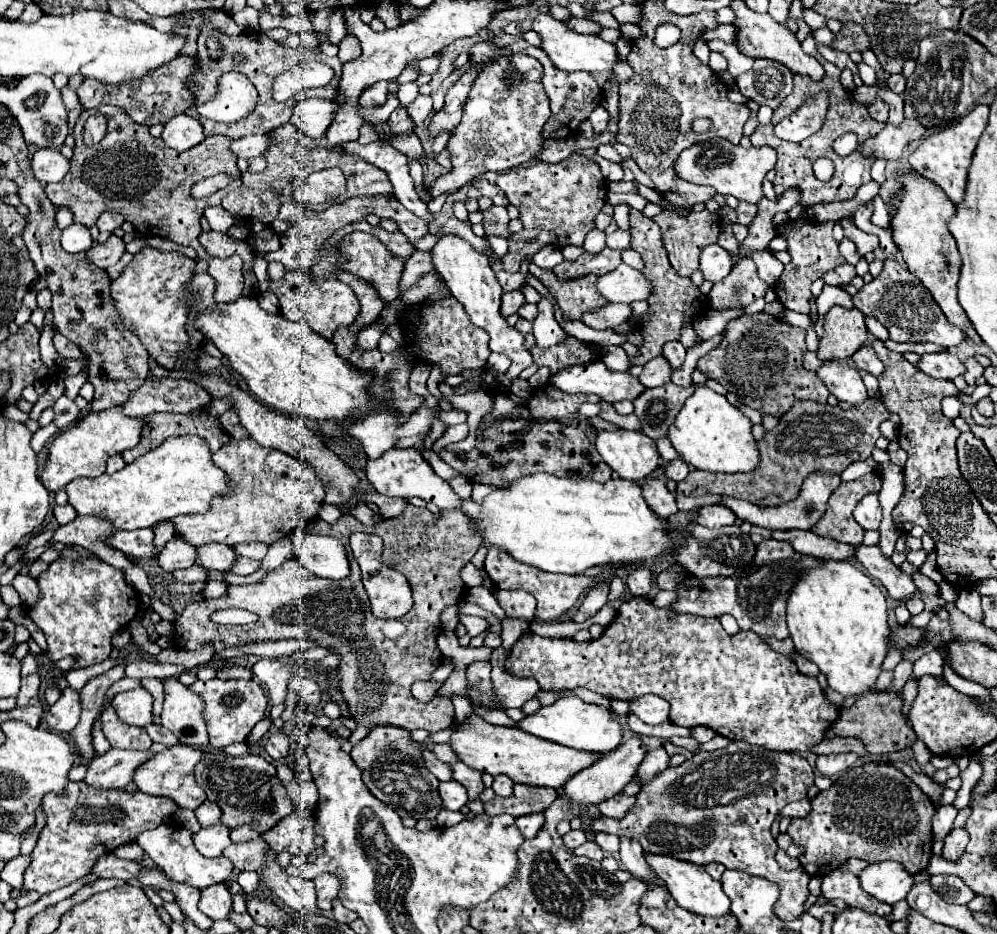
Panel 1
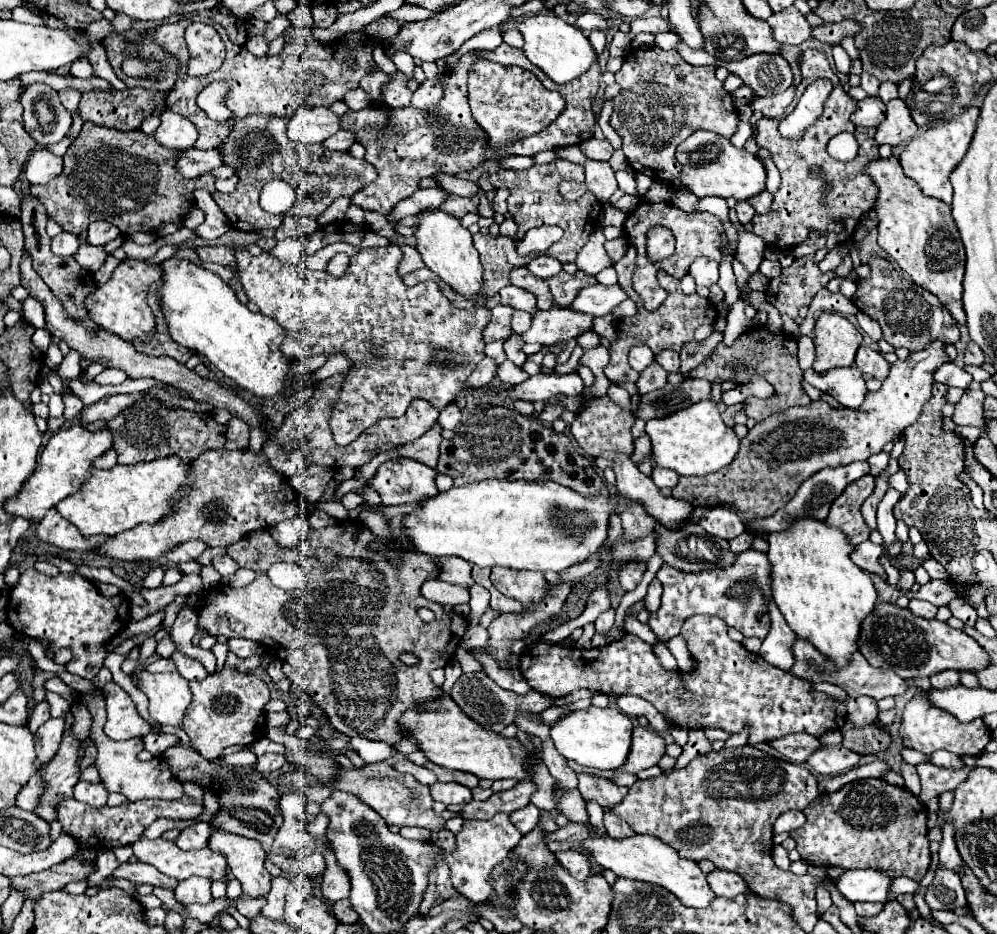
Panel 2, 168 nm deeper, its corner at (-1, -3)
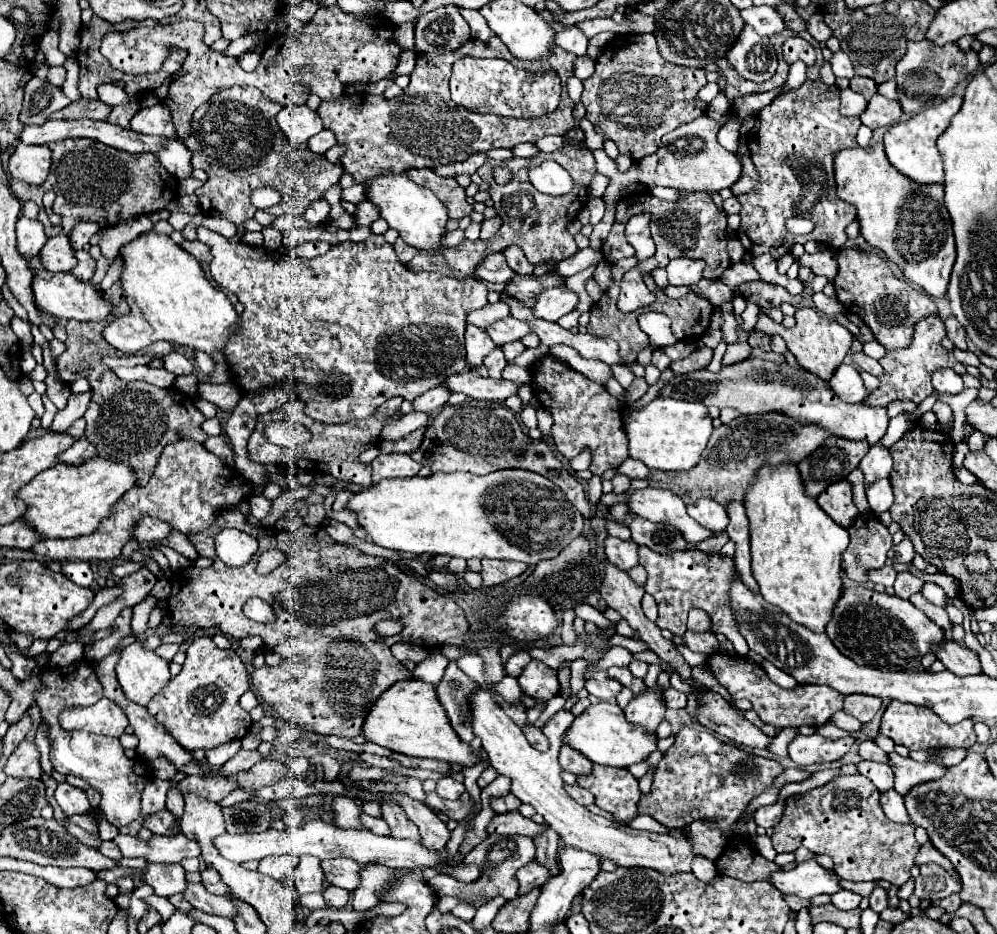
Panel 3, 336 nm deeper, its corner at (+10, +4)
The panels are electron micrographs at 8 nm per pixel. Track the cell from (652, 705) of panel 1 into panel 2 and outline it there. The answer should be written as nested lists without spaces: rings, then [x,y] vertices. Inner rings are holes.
[[[618,696],[616,704],[628,716],[634,716],[634,718],[644,716],[654,730],[668,730],[670,728],[670,724],[666,724],[666,720],[662,720],[662,714],[650,702],[642,700],[642,698],[636,698],[636,696]]]

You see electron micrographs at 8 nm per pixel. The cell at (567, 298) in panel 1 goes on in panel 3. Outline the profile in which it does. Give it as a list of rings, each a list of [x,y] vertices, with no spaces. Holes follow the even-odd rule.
[[[491,253],[491,255],[487,255],[475,267],[475,275],[479,275],[479,279],[485,279],[485,281],[491,281],[491,283],[503,283],[505,285],[507,281],[511,281],[511,277],[515,273],[507,265],[503,253]]]

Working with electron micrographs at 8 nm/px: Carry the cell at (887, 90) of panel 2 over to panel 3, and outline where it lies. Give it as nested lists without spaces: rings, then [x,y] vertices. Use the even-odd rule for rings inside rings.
[[[855,75],[853,79],[851,79],[851,85],[849,85],[853,91],[857,91],[857,93],[861,93],[863,97],[867,97],[867,99],[871,99],[871,95],[875,95],[875,91],[877,91],[877,85],[875,85],[875,81],[871,81],[869,77],[859,77],[859,75]]]

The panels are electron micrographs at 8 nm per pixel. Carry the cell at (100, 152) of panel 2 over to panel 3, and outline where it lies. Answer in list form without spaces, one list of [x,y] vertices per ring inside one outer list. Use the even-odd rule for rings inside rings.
[[[65,139],[51,143],[49,149],[53,151],[53,165],[49,179],[43,185],[29,187],[23,181],[11,181],[11,193],[17,199],[31,199],[41,207],[39,221],[43,223],[47,237],[67,235],[79,219],[95,221],[101,227],[109,227],[127,219],[129,215],[149,215],[165,209],[165,205],[173,197],[175,183],[167,173],[157,169],[157,157],[153,153],[123,153],[91,139]],[[49,189],[57,193],[57,199],[51,209],[53,213],[61,215],[61,225],[49,223],[49,215],[47,211],[43,211],[41,197]]]

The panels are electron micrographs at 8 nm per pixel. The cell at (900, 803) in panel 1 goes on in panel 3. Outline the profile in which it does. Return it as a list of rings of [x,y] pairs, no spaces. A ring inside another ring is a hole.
[[[839,775],[823,787],[789,797],[783,819],[775,827],[771,839],[777,853],[807,847],[811,853],[829,855],[835,861],[835,873],[843,879],[885,879],[897,887],[909,879],[909,871],[919,851],[915,825],[889,821],[879,805],[879,791],[863,775]]]

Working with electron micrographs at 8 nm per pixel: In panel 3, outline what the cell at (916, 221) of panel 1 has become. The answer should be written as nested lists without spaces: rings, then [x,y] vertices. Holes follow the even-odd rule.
[[[883,143],[871,147],[841,149],[833,157],[837,195],[857,207],[859,233],[901,267],[905,277],[931,297],[947,293],[955,263],[955,241],[951,217],[943,201],[943,185],[923,185],[901,175],[887,159]]]

